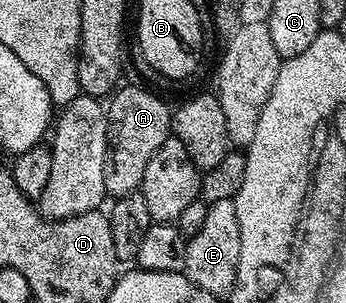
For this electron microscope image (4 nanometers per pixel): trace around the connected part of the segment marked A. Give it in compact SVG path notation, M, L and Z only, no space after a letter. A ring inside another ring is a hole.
M124 86L107 102L109 154L105 157L103 184L106 195L113 200L140 191L143 172L147 172L151 156L163 148L163 140L171 136L173 128L173 110L159 95L152 94L141 86Z

